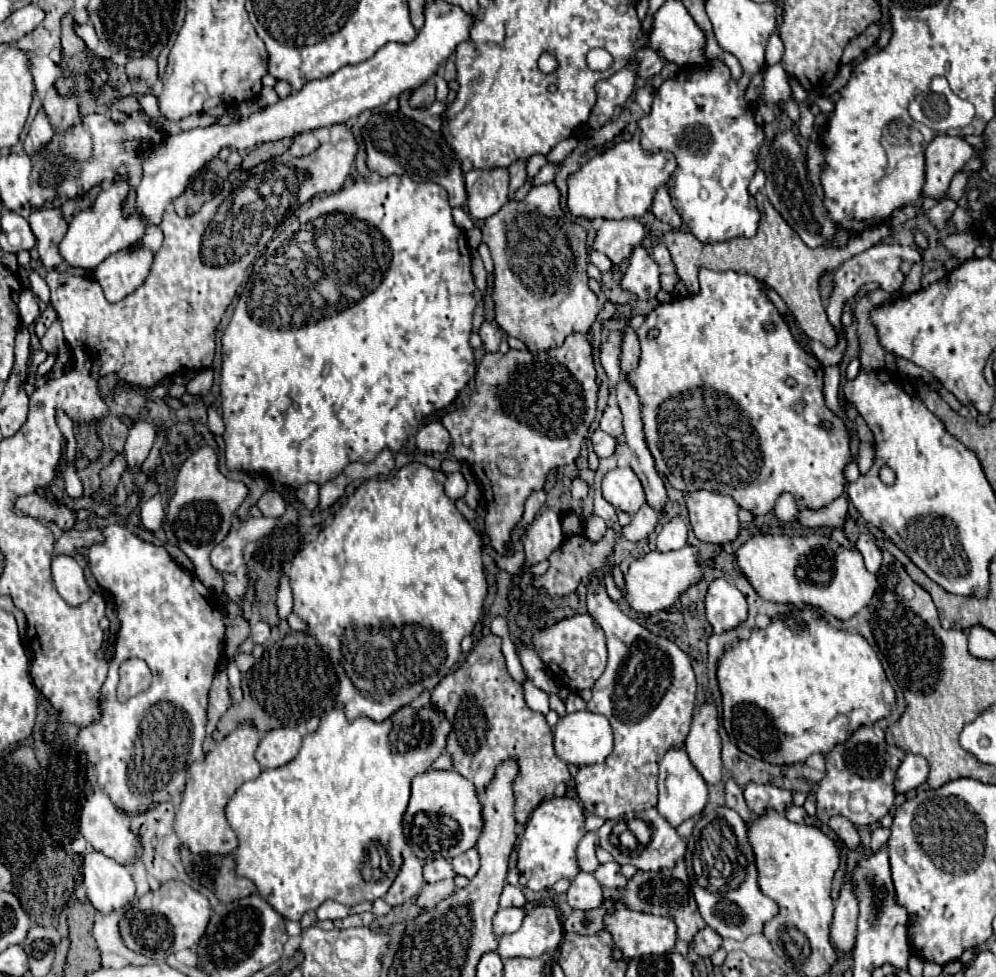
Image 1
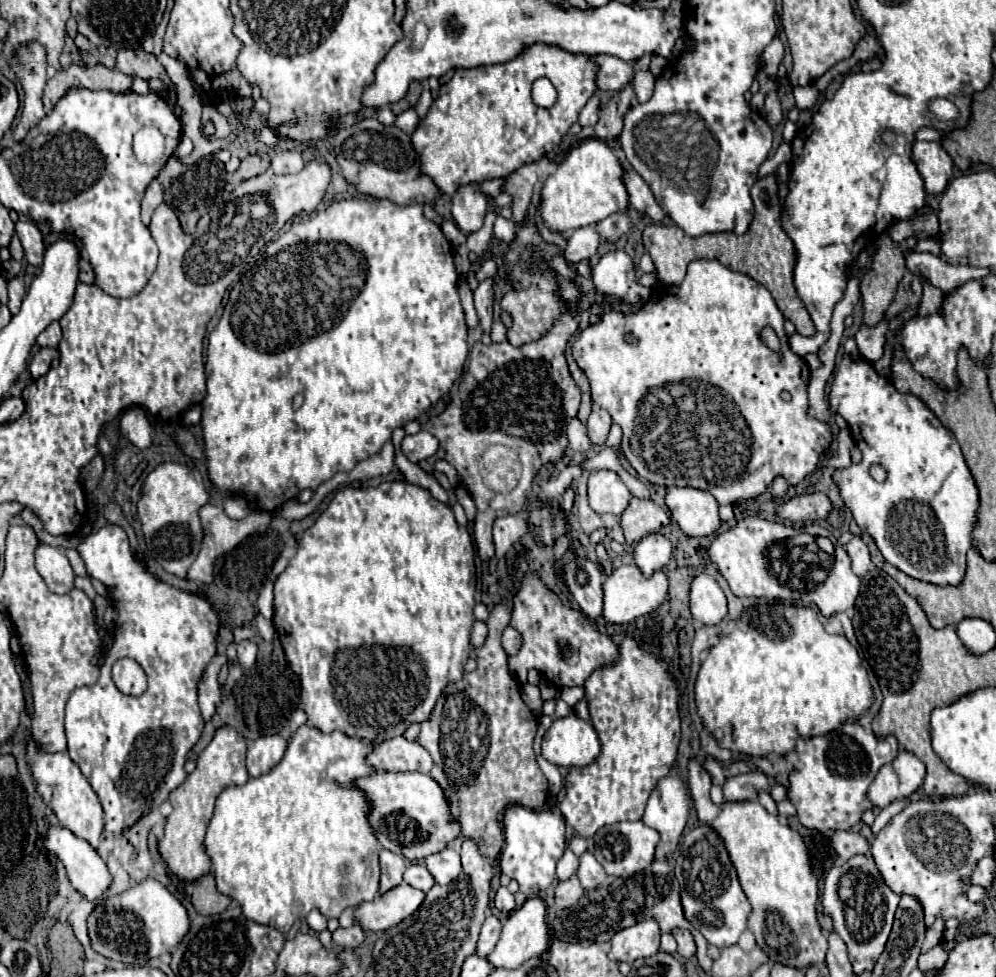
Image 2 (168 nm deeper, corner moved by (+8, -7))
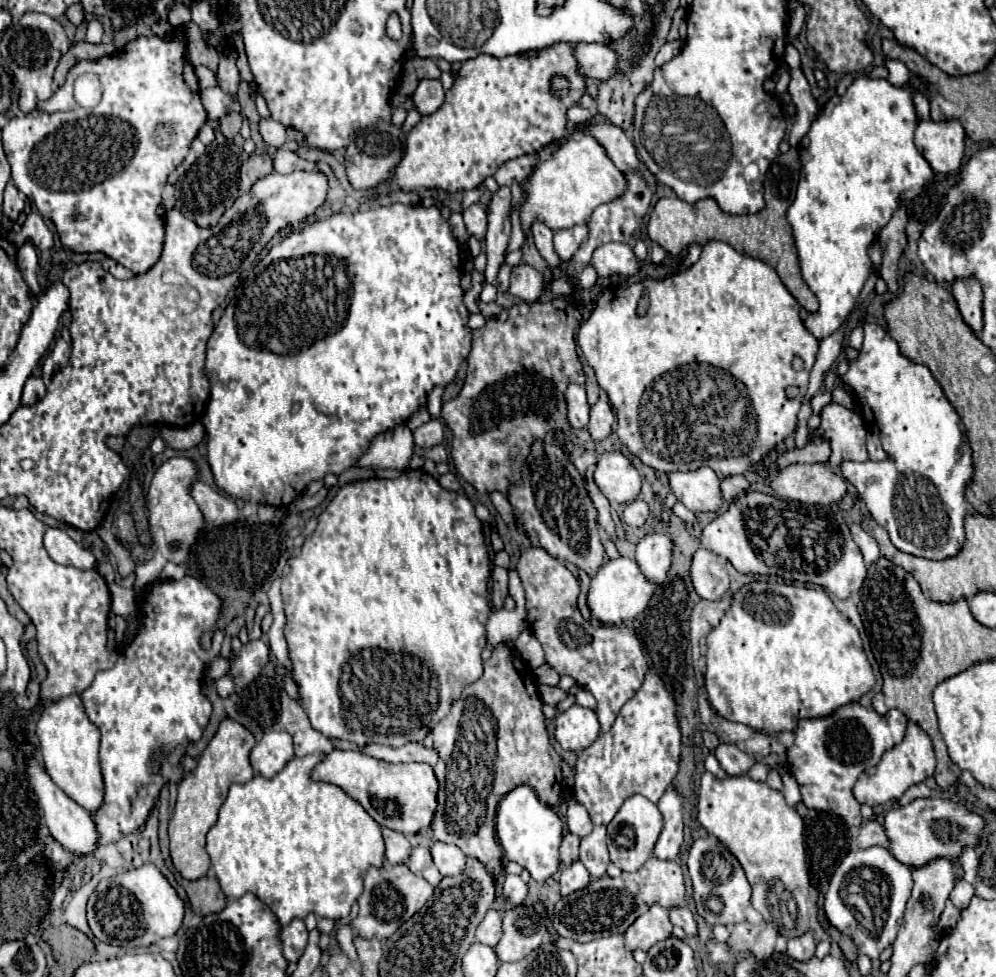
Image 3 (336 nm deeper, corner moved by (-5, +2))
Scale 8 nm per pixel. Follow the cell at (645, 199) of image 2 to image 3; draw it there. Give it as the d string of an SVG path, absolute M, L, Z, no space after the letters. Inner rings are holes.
M600 123L600 125L588 125L586 133L596 137L602 147L606 149L608 157L612 163L624 173L624 171L640 171L642 163L636 155L636 147L632 139L616 125L610 123Z

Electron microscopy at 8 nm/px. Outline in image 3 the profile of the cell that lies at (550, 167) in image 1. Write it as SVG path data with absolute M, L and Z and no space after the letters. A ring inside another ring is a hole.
M500 187L488 207L488 233L486 233L486 283L498 287L498 271L504 265L506 247L510 241L510 201L512 191L510 187Z

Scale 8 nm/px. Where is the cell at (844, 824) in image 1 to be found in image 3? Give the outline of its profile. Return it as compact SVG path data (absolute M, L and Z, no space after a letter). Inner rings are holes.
M870 819L870 821L862 823L856 841L858 841L858 847L860 847L860 849L868 849L868 847L872 847L872 845L888 847L888 837L886 837L886 833L884 833L884 827L882 827L876 819Z

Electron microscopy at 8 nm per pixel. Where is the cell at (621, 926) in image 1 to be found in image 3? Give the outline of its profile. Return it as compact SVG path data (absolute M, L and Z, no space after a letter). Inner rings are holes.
M652 905L648 913L640 915L626 931L626 947L628 951L642 949L648 951L658 941L664 941L672 935L672 923L668 917L668 909L660 905Z

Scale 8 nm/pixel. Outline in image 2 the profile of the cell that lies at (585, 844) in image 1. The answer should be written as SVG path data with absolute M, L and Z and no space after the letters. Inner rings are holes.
M565 850L563 856L557 862L557 878L559 880L567 880L567 876L573 876L575 874L575 868L577 866L579 866L577 856L571 850Z

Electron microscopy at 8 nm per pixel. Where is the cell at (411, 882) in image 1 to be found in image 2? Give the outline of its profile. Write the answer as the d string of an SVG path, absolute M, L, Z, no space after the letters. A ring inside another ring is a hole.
M381 850L379 852L379 866L381 866L381 894L395 888L395 884L403 882L403 872L407 868L403 856L391 852L391 850Z

